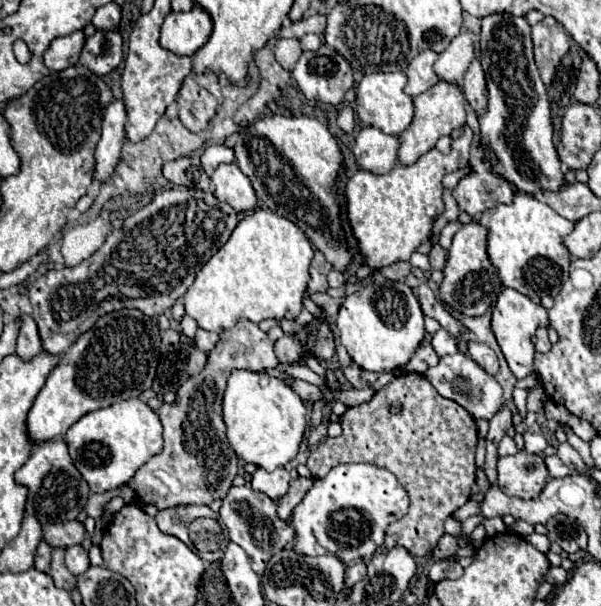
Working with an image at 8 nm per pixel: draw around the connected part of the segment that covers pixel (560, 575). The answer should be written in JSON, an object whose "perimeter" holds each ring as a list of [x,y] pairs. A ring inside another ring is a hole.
{"perimeter":[[[551,567],[551,571],[547,573],[547,581],[553,585],[563,585],[567,581],[567,571],[563,567]]]}

